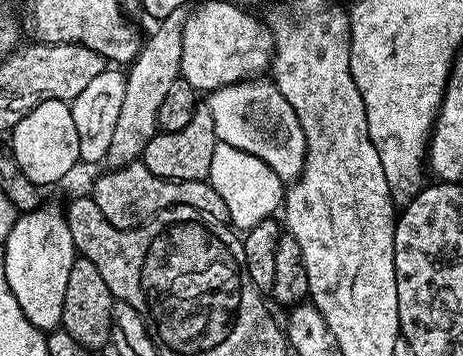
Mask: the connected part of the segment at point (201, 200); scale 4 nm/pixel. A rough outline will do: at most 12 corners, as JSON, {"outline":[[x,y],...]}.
{"outline":[[142,160],[97,178],[97,212],[135,229],[174,205],[228,220],[207,181],[166,181]]}

